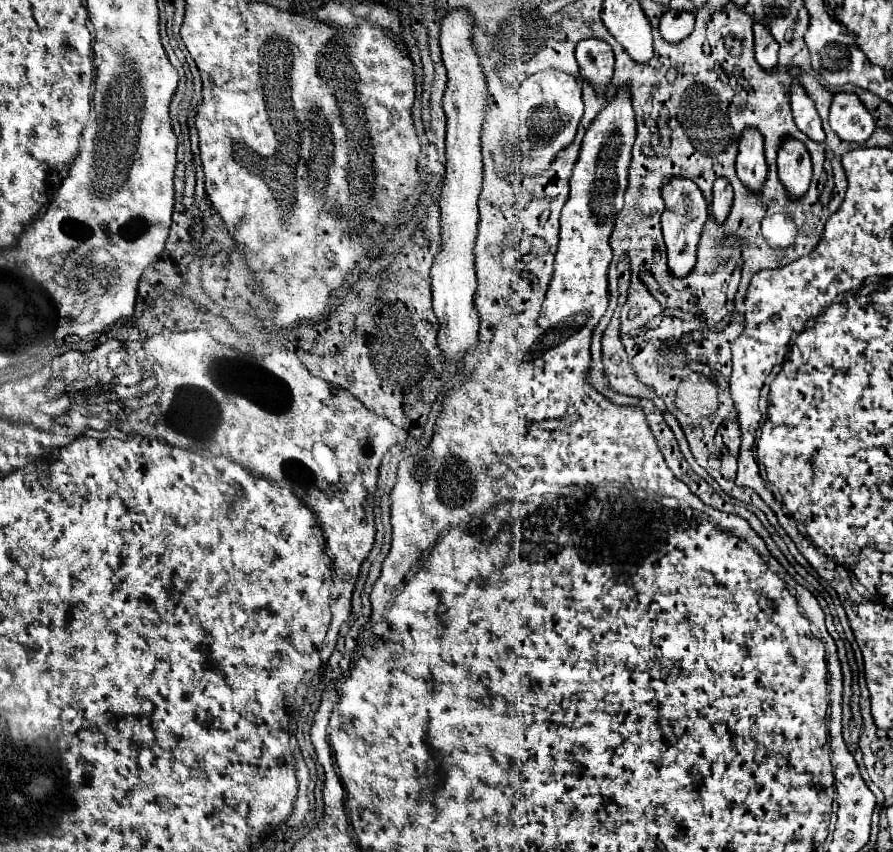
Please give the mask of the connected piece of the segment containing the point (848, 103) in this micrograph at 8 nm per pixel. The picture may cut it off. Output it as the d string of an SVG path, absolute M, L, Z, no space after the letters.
M837 93L829 111L831 129L851 143L865 143L875 131L873 115L865 109L855 93Z

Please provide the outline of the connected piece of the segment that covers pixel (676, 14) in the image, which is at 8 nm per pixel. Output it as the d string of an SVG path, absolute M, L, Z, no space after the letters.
M667 9L661 17L659 31L661 31L663 39L667 39L667 41L681 41L693 31L693 25L695 25L695 13L693 11Z

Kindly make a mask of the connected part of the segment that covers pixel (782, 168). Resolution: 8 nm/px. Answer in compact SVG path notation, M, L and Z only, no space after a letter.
M787 139L779 147L777 157L779 167L779 179L783 181L785 189L791 193L791 197L799 197L811 183L811 157L805 145L797 139Z

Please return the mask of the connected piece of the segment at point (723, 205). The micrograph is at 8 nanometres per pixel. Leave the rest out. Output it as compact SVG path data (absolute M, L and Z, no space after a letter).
M717 179L713 185L713 201L711 201L711 213L715 215L715 219L721 223L725 221L729 209L731 209L731 201L733 201L733 189L729 185L727 179Z

